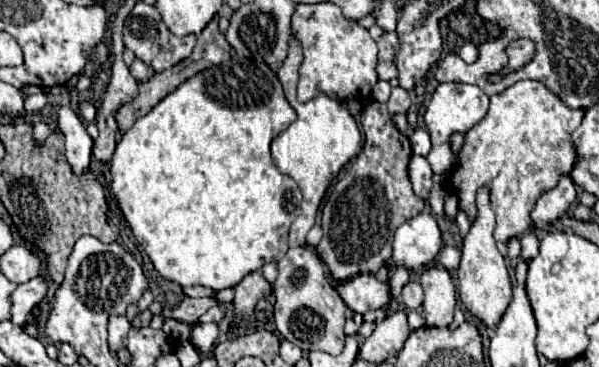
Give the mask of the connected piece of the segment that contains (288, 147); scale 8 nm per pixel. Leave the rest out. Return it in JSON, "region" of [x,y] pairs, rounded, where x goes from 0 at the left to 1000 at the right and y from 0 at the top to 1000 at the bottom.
{"region":[[[486,101],[479,123],[482,123],[479,155],[476,155],[469,188],[462,193],[462,204],[472,232],[479,275],[496,302],[496,330],[489,330],[476,357],[469,357],[456,379],[452,422],[456,422],[459,455],[472,477],[492,488],[492,499],[499,499],[503,526],[506,526],[503,586],[492,597],[492,608],[486,613],[486,629],[482,629],[482,673],[503,673],[503,668],[509,668],[513,629],[526,613],[529,569],[536,559],[536,542],[543,537],[546,510],[563,482],[569,455],[603,411],[603,357],[599,357],[593,324],[586,319],[586,308],[566,275],[546,264],[546,259],[533,259],[513,281],[496,275],[492,226],[496,226],[496,188],[503,177],[506,139],[492,101]]]}

